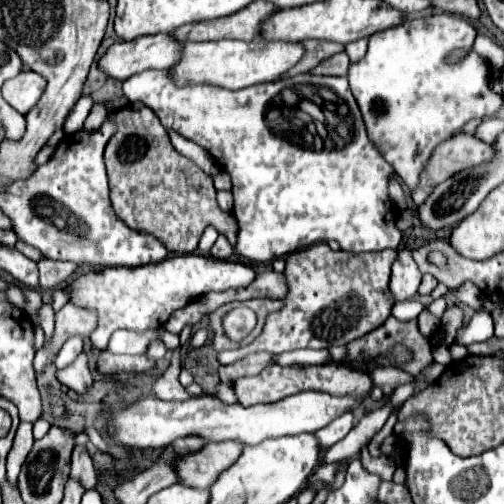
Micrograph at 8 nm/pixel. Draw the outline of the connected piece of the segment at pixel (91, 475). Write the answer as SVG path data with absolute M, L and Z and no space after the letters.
M76 444L72 452L72 476L82 482L84 488L94 488L96 486L96 470L92 464L92 458L88 456L88 450L80 444Z

